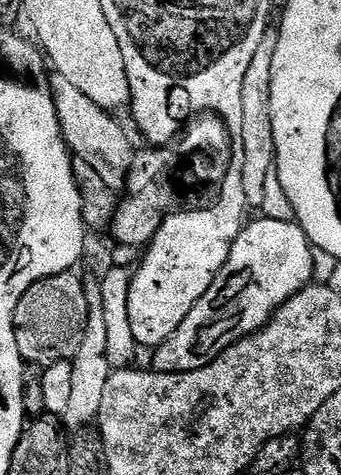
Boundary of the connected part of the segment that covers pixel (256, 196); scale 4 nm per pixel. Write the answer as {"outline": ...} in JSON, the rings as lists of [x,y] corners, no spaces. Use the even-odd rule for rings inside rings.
{"outline":[[[269,24],[266,35],[258,47],[258,55],[254,55],[250,63],[250,71],[246,71],[246,79],[242,83],[242,115],[244,126],[238,134],[238,145],[244,152],[244,162],[239,162],[242,171],[242,183],[246,187],[248,205],[260,207],[266,199],[266,191],[270,188],[276,168],[276,144],[274,143],[274,127],[272,126],[272,80],[274,79],[274,51],[278,51],[279,24]]]}

